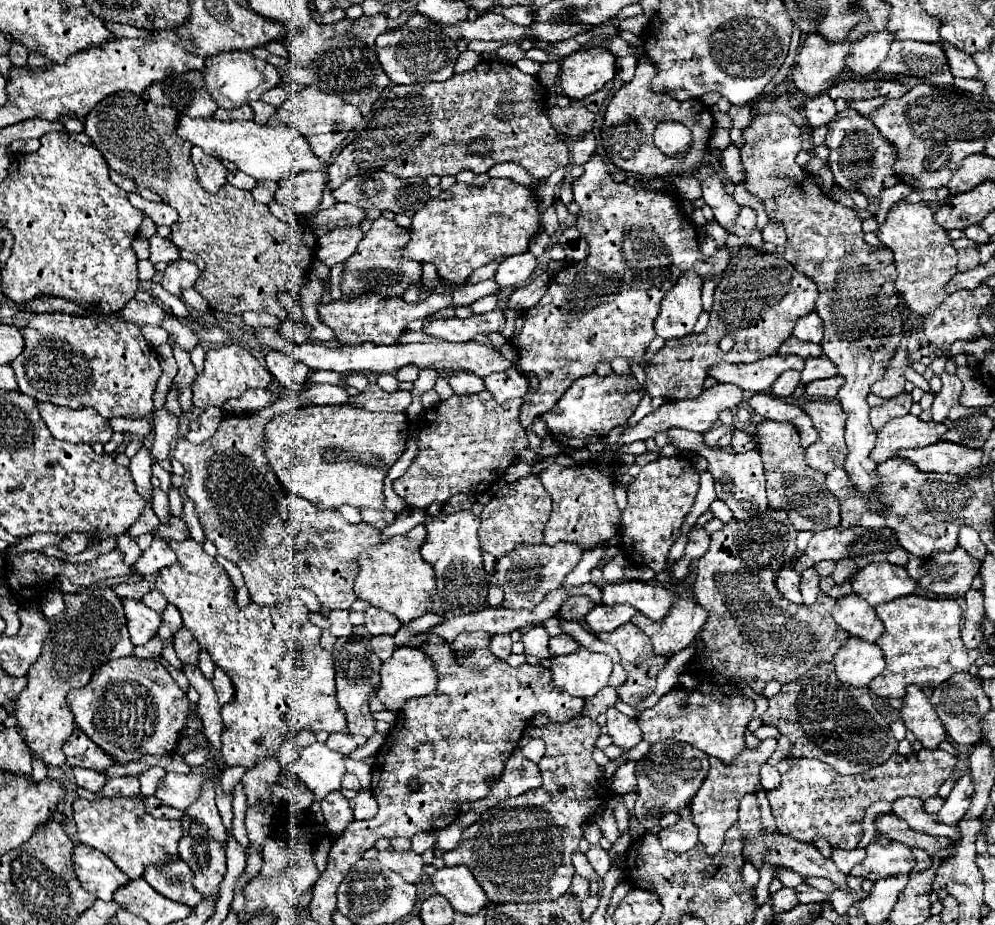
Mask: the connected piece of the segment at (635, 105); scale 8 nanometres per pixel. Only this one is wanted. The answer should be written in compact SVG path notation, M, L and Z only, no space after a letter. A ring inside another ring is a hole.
M647 56L639 58L637 64L637 72L635 78L625 84L609 102L605 118L603 118L603 126L601 126L601 144L607 152L607 156L611 158L611 162L625 170L625 172L635 172L635 174L643 174L643 176L663 176L669 172L675 174L687 174L693 172L701 166L701 158L705 154L707 142L713 134L713 114L711 108L703 102L679 102L675 98L671 98L669 94L655 94L649 90L649 82L655 76L655 66L651 64L651 60ZM661 120L679 120L683 126L691 128L691 132L695 132L695 140L691 142L689 150L679 156L679 158L669 158L665 156L653 142L653 130L657 126L657 122Z

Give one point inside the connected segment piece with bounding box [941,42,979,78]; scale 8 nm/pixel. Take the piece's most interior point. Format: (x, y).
(962, 65)

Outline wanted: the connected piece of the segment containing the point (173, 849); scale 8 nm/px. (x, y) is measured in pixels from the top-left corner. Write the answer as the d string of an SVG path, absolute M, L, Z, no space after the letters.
M141 796L133 798L103 798L103 800L85 800L77 798L73 802L77 836L81 844L93 846L107 854L121 872L125 872L131 880L143 876L147 866L169 864L175 856L179 856L179 838L183 836L179 820L153 818L145 810L145 802Z

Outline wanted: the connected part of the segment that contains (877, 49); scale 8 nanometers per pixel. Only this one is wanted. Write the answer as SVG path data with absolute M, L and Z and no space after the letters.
M889 30L867 32L861 40L855 40L851 44L851 52L847 56L847 66L861 76L871 74L885 60L891 42L893 42L893 38L891 38Z

